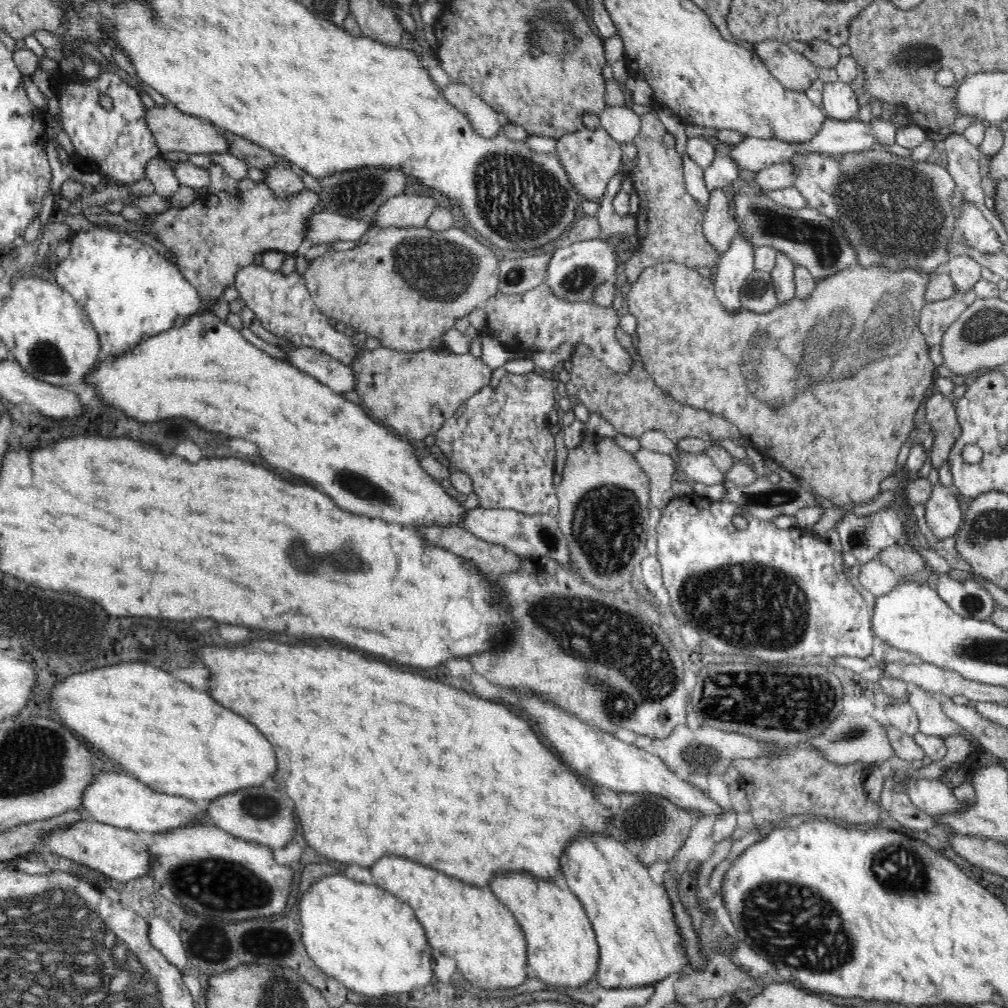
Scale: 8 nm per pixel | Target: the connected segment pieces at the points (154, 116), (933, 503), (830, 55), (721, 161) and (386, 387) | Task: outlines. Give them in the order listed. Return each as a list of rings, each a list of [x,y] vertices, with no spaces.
[[[173,105],[145,108],[145,118],[150,127],[150,133],[154,135],[154,141],[160,149],[159,154],[163,155],[166,152],[186,152],[190,155],[228,153],[226,137],[220,131],[216,131],[216,126],[207,119],[185,114]]]
[[[933,485],[924,505],[926,524],[938,539],[954,537],[960,531],[963,511],[953,487]]]
[[[822,39],[807,41],[792,40],[788,44],[791,50],[802,54],[813,66],[820,70],[835,69],[841,60],[839,48]]]
[[[718,150],[714,155],[714,160],[710,166],[703,169],[706,189],[712,194],[714,190],[728,189],[734,184],[734,180],[739,180],[740,167],[736,161],[725,151]]]
[[[382,347],[372,351],[362,349],[350,367],[356,381],[354,389],[366,408],[378,420],[393,426],[398,436],[413,442],[438,432],[462,402],[489,384],[494,371],[481,357],[469,352],[444,355],[431,347],[411,353]]]

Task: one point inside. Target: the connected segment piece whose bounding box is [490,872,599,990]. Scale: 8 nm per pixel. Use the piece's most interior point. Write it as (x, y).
(561, 947)

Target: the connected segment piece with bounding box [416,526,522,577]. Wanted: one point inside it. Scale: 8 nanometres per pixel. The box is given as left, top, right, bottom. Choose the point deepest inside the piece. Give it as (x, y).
(491, 559)

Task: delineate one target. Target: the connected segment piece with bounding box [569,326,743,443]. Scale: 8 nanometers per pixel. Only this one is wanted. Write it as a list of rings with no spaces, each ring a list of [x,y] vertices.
[[[620,326],[616,331],[616,338],[632,355],[632,370],[628,372],[614,372],[584,343],[575,345],[571,353],[572,367],[569,371],[569,378],[578,388],[576,395],[578,400],[590,412],[596,412],[607,420],[616,432],[638,439],[648,430],[662,430],[674,443],[686,436],[701,438],[707,443],[715,439],[730,438],[733,440],[735,437],[743,437],[738,428],[724,417],[711,412],[702,414],[697,408],[679,403],[665,393],[644,369],[644,363],[637,356],[638,349],[632,343],[632,337]]]

